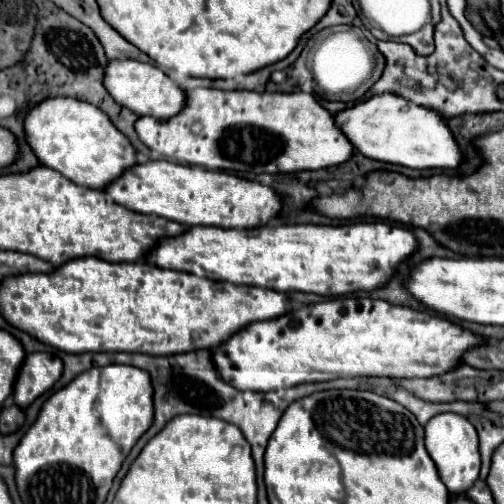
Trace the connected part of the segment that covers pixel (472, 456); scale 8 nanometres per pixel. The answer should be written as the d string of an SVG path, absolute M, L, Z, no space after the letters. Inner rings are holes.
M438 414L426 424L426 450L436 462L442 482L452 494L464 494L476 482L480 474L480 452L478 452L478 434L468 418L460 414Z

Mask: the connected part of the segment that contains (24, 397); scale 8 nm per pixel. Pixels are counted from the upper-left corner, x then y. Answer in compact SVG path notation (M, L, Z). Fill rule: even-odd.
M32 352L26 356L18 380L14 384L14 402L28 408L38 396L48 392L62 376L64 364L58 354Z

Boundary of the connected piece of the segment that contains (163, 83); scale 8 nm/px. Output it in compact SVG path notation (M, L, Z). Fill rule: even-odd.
M110 60L110 64L106 66L104 86L118 104L130 108L138 116L168 120L176 116L176 112L180 112L180 108L184 108L186 104L186 92L170 76L166 76L158 66L136 60Z

